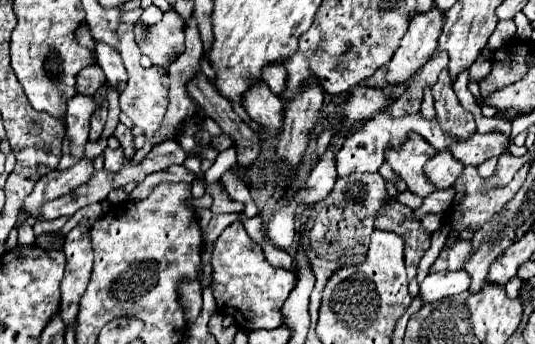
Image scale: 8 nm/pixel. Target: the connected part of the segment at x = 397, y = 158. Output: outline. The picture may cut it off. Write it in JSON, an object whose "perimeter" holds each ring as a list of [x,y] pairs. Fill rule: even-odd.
{"perimeter":[[[409,133],[407,141],[403,145],[389,145],[385,151],[387,163],[393,167],[393,171],[399,173],[399,177],[407,183],[409,191],[427,197],[435,191],[435,187],[425,179],[423,165],[435,157],[435,149],[417,133]]]}

